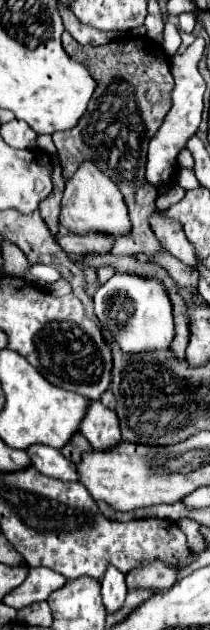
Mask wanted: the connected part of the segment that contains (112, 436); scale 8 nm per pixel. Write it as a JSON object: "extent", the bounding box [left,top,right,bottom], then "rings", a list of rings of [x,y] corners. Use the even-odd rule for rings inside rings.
{"extent":[80,401,120,449],"rings":[[[92,401],[80,421],[80,433],[90,441],[94,449],[108,449],[118,443],[120,427],[112,409],[106,409],[100,401]]]}

